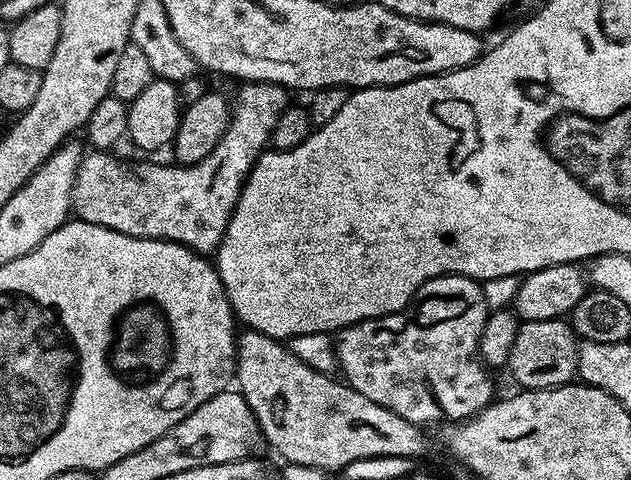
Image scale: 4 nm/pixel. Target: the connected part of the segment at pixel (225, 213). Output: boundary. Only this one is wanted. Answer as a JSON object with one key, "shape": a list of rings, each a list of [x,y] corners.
{"shape":[[[244,82],[231,103],[231,120],[213,153],[205,157],[205,161],[194,163],[191,167],[170,165],[158,167],[155,163],[147,163],[143,167],[143,175],[135,167],[119,167],[114,154],[92,150],[84,154],[79,162],[77,177],[71,194],[71,206],[74,214],[84,223],[101,225],[113,229],[117,233],[125,233],[142,239],[167,239],[171,243],[185,245],[191,251],[215,253],[223,239],[225,229],[229,225],[235,206],[239,204],[239,194],[247,175],[254,169],[259,156],[270,144],[273,125],[277,125],[277,117],[289,105],[288,88],[278,87],[275,83]]]}

